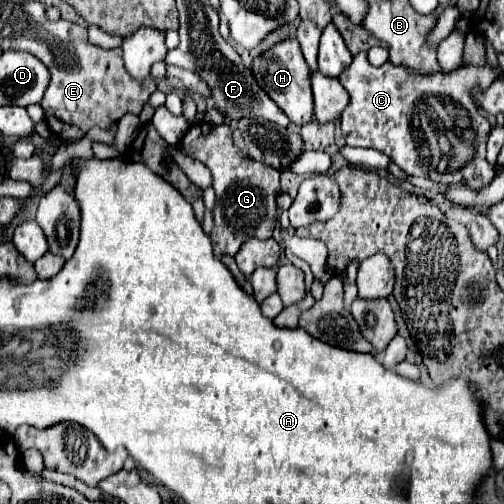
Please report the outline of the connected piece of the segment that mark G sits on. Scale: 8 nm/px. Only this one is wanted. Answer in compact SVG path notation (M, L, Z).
M197 123L193 125L181 141L181 151L211 169L215 189L215 229L211 231L211 243L215 257L221 255L235 255L239 247L257 237L269 239L275 229L275 215L277 215L277 195L279 195L279 171L267 167L259 161L253 161L243 155L243 151L233 145L231 141L233 129L227 125L211 125L211 123Z

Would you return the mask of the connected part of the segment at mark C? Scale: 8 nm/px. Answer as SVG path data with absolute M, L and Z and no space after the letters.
M359 53L353 63L339 75L341 85L347 89L351 101L341 115L341 131L349 147L365 147L377 149L385 153L393 163L397 163L407 175L427 177L435 183L451 185L451 183L465 183L471 191L481 191L487 187L495 177L495 167L487 165L485 159L485 143L491 131L489 121L479 113L477 105L471 101L469 89L485 89L497 77L501 77L501 69L493 69L489 65L473 67L465 65L455 69L453 73L437 73L431 77L419 77L407 73L403 67L391 65L387 61L381 67L373 67L367 61L367 53Z

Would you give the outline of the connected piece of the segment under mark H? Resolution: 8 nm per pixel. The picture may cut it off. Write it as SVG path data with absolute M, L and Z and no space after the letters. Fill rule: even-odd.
M287 37L271 49L263 51L251 63L251 73L257 79L259 87L277 103L277 107L289 117L295 125L305 125L313 119L313 93L309 83L309 67L303 61L299 41L295 37Z

